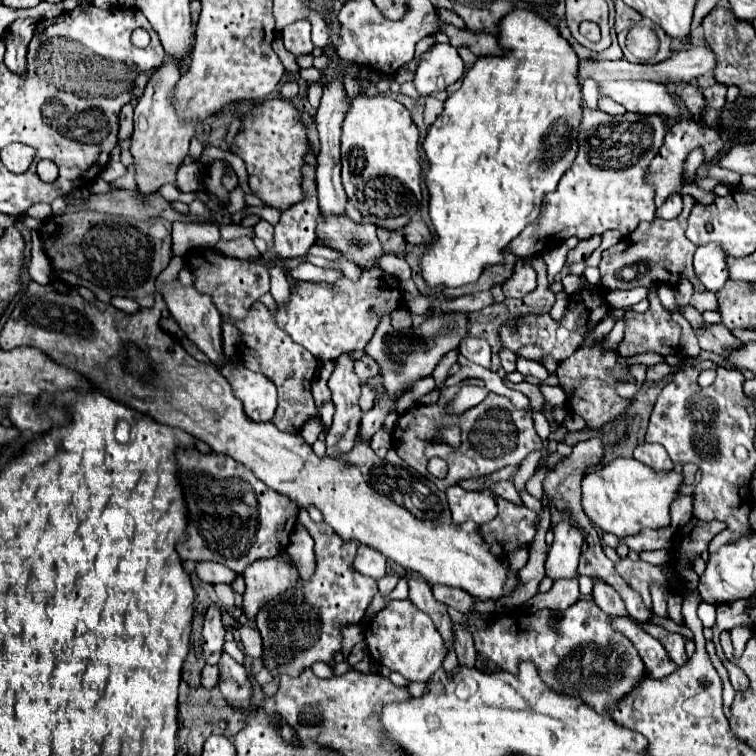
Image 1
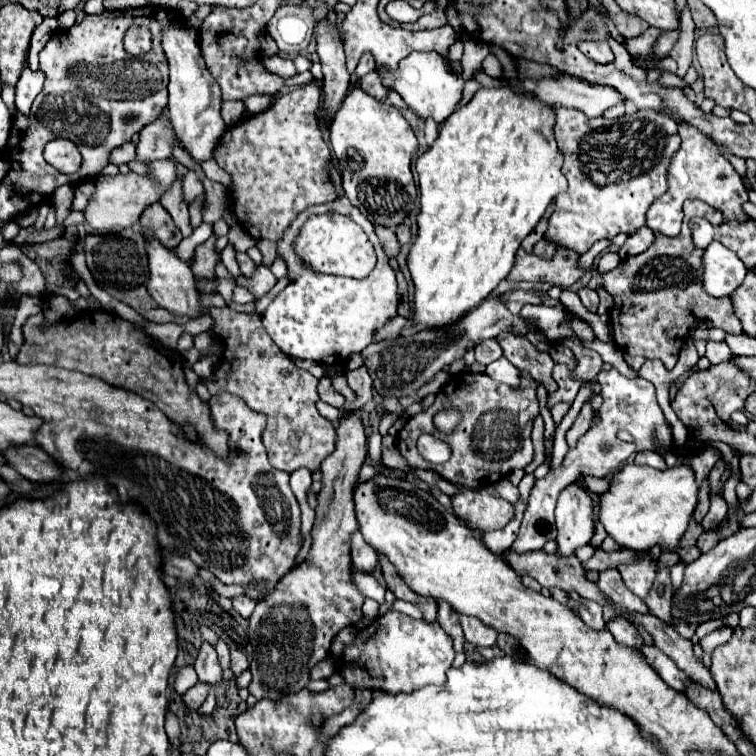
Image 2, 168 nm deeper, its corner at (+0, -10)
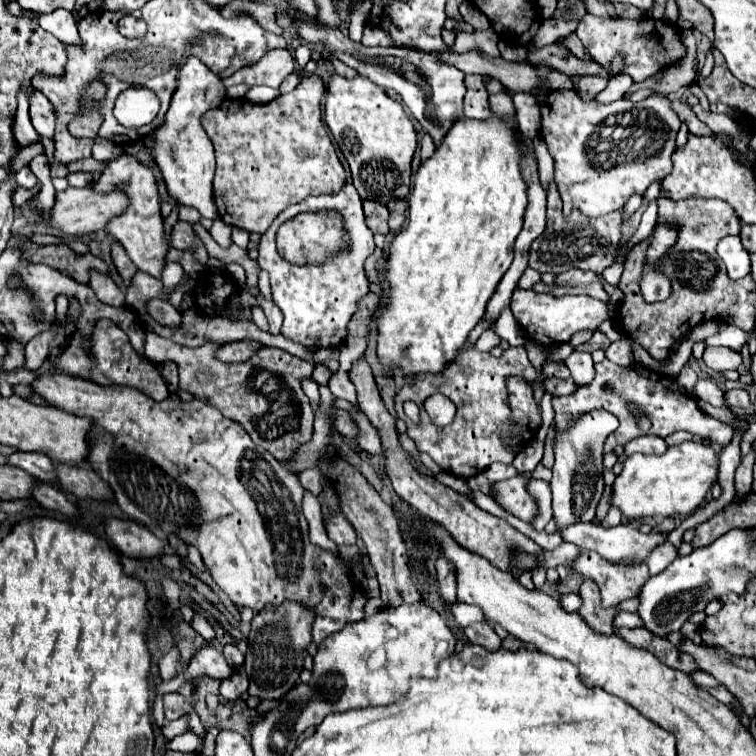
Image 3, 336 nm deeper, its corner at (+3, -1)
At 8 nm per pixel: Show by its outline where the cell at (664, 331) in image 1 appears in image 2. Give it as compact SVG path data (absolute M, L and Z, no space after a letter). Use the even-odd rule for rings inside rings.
M686 200L684 224L678 236L670 238L662 232L654 232L656 240L646 252L620 262L614 270L604 274L604 286L612 294L614 302L628 302L628 308L620 310L618 314L610 312L616 346L630 356L662 360L666 370L674 368L674 364L678 362L678 352L688 338L690 326L698 322L708 320L728 334L742 334L742 326L732 310L732 298L712 298L700 286L700 266L704 250L696 250L696 246L692 244L688 220L694 216L702 216L714 226L724 222L720 210L700 200Z

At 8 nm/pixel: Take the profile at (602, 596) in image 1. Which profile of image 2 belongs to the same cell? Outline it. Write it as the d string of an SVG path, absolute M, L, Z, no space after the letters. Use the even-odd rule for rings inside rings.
M616 618L616 620L608 622L606 628L612 632L614 640L622 646L628 646L628 648L642 648L644 646L644 640L638 634L636 626L632 622L624 622L624 618Z

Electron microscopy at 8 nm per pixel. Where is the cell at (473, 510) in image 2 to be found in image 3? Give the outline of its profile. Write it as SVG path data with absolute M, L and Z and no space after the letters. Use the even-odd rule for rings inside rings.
M521 475L493 483L491 491L495 503L521 521L529 523L537 515L537 505L533 505L533 497L529 497L527 493L527 479L523 479Z

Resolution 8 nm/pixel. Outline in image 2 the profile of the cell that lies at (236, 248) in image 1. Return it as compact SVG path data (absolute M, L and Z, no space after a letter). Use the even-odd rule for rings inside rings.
M240 224L231 227L227 236L229 242L232 243L234 248L240 252L246 252L248 248L252 248L252 246L256 244L256 240L252 240L252 238L248 236L248 232L246 232Z

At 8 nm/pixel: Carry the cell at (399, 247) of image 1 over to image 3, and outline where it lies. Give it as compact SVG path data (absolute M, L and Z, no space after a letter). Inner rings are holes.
M363 201L363 209L365 209L367 227L369 227L373 233L387 235L387 233L389 233L389 227L387 227L389 211L387 211L387 207L385 207L385 205L377 205L375 201Z

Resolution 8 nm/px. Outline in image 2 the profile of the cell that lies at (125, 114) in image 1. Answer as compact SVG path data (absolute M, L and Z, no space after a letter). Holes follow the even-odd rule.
M126 142L124 146L118 146L116 150L112 150L112 154L110 154L110 164L120 166L120 164L132 162L134 158L136 158L136 148L134 148L132 142Z

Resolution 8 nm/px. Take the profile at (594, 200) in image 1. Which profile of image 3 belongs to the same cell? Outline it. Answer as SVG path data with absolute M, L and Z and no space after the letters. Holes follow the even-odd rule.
M551 93L549 97L543 97L541 99L541 135L543 135L543 139L549 147L549 155L555 161L555 183L557 183L559 195L563 199L563 215L571 215L571 211L575 211L575 209L579 209L585 217L601 217L601 215L613 213L613 211L621 209L627 203L629 197L643 195L651 183L667 177L671 173L671 153L675 149L675 135L679 131L679 125L681 125L679 115L673 111L671 101L665 95L651 95L641 103L619 99L619 101L613 101L613 103L607 103L607 105L585 103L585 101L581 101L581 97L577 93Z

